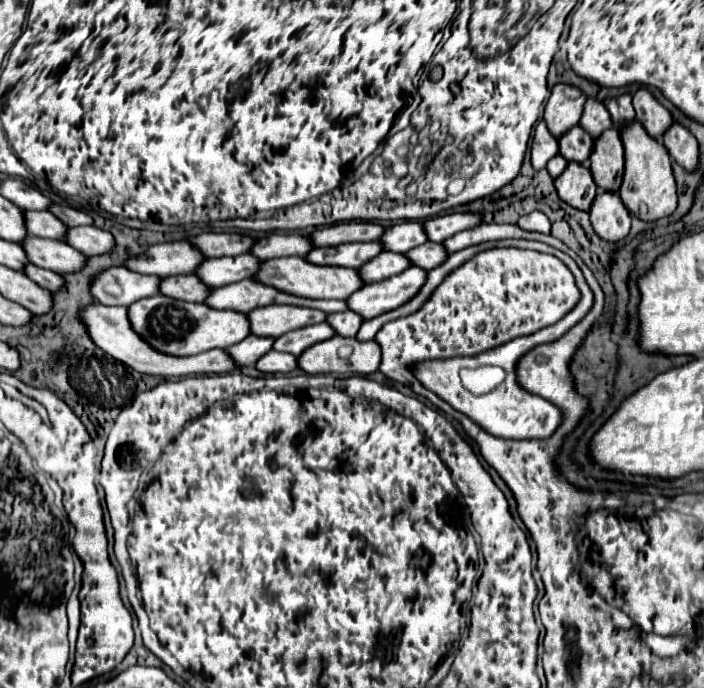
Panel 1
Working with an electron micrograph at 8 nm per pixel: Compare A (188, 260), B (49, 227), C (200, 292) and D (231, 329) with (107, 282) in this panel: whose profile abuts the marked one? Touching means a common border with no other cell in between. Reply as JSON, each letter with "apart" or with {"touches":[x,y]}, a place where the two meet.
{"A":{"touches":[140,272]},"B":"apart","C":{"touches":[160,285]},"D":{"touches":[143,298]}}

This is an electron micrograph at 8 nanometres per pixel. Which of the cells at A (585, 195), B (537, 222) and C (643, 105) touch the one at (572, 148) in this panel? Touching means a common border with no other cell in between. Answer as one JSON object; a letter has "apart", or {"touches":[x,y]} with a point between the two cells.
{"A":{"touches":[578,162]},"B":"apart","C":"apart"}

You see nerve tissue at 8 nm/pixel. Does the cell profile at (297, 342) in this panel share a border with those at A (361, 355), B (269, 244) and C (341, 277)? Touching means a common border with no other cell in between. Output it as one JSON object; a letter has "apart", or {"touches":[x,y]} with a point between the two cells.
{"A":{"touches":[315,343]},"B":"apart","C":"apart"}

